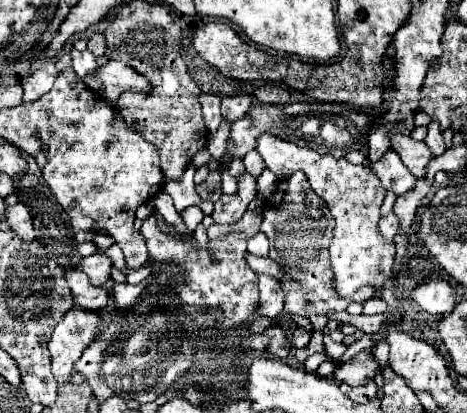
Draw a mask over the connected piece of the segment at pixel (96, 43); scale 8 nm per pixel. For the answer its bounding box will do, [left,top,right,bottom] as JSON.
[87,33,105,55]

